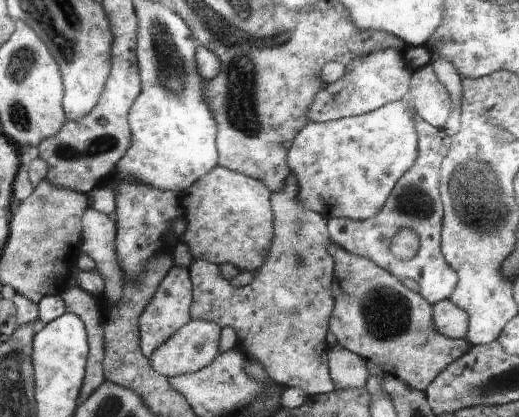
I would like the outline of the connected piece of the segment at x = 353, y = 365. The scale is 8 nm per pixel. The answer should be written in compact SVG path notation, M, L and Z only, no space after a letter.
M342 346L329 349L328 360L334 391L360 390L366 386L369 374L362 357Z

